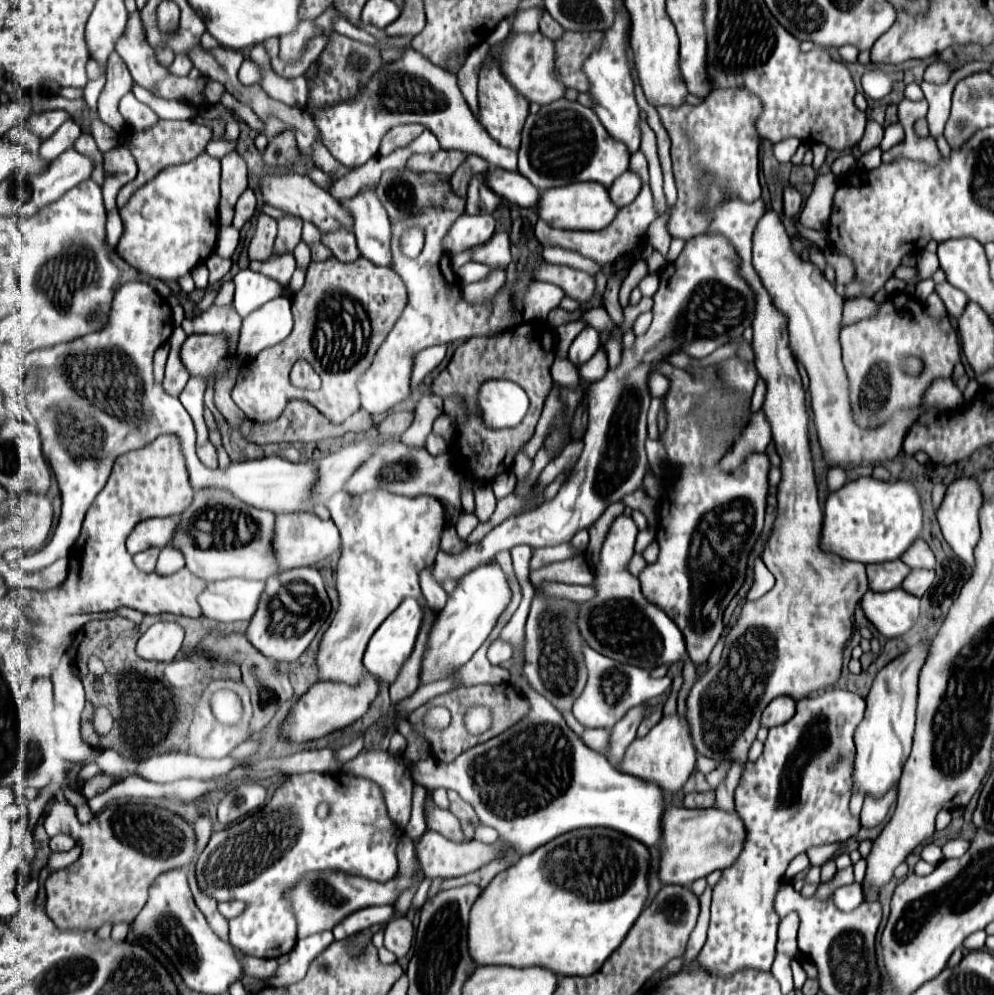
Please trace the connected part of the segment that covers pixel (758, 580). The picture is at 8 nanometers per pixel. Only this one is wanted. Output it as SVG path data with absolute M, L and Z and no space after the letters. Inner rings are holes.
M760 557L755 560L753 571L754 581L752 589L748 591L748 597L746 597L746 599L750 599L750 601L762 597L764 593L767 593L774 586L774 575L770 573Z

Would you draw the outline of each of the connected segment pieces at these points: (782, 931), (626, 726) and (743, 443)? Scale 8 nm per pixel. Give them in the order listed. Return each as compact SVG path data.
M792 911L788 913L782 921L780 921L780 929L778 929L778 945L776 949L794 957L798 951L798 943L796 943L796 933L798 933L798 913Z
M638 705L634 709L630 709L610 731L610 759L612 763L618 763L626 751L626 747L634 741L634 733L636 727L642 723L644 719L644 705Z
M760 409L750 417L748 427L744 429L742 437L734 443L732 451L726 455L728 459L724 459L724 465L732 465L732 469L736 469L746 455L766 451L766 445L770 443L770 439L772 439L772 429L764 411Z

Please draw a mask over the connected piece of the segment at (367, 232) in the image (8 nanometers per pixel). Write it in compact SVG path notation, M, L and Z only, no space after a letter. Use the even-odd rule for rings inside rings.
M374 191L346 199L344 207L354 215L354 233L360 253L378 267L392 267L390 223L382 203L374 197Z

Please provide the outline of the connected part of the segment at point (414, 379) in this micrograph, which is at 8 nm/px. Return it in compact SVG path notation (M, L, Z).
M436 345L436 347L418 351L414 367L412 367L412 375L410 375L410 387L416 389L420 381L442 363L444 357L446 357L446 345Z

